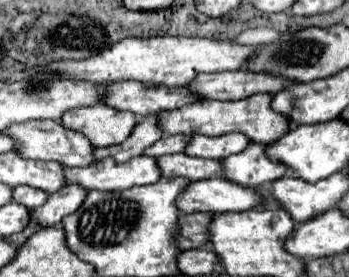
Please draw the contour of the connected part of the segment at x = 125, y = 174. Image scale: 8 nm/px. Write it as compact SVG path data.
M111 156L101 158L95 166L65 168L67 184L79 184L87 190L125 190L133 184L155 184L161 178L157 158L139 156L129 162L117 164Z

